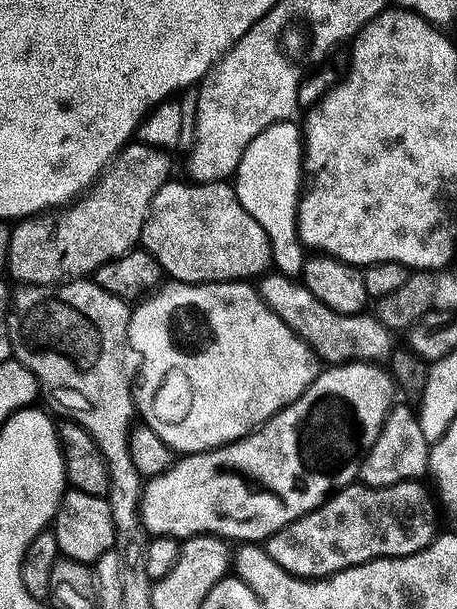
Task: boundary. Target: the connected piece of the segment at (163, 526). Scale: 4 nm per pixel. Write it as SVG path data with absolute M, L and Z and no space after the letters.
M342 363L322 370L315 382L305 390L303 397L299 397L290 407L283 409L275 418L263 424L259 430L252 431L247 437L243 437L226 447L178 458L173 467L167 469L161 476L150 478L146 482L145 492L141 498L141 520L146 531L149 532L150 536L158 539L180 539L184 541L194 539L200 535L216 535L219 539L232 541L237 545L247 543L264 544L272 535L279 533L287 525L307 517L307 513L319 509L337 492L354 486L360 480L363 461L367 457L367 453L371 453L375 441L379 441L379 433L395 406L393 398L398 398L398 395L399 388L393 382L392 374L384 366L376 363Z

